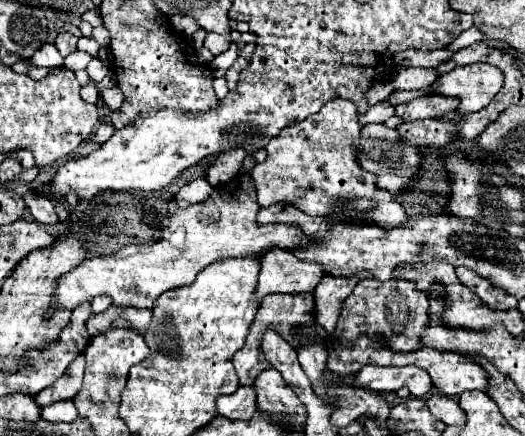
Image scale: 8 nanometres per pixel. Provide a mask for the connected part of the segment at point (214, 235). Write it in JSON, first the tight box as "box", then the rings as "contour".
{"box":[45,174,301,316],"contour":[[[245,174],[235,176],[229,184],[215,188],[209,200],[185,210],[177,208],[155,244],[129,244],[111,256],[83,260],[77,268],[63,274],[55,284],[55,294],[45,314],[51,316],[67,308],[73,310],[95,296],[109,296],[113,304],[121,308],[153,308],[159,294],[193,284],[195,276],[217,260],[257,256],[269,248],[301,248],[301,232],[297,232],[297,228],[289,228],[287,224],[261,226],[255,220],[257,210],[259,204],[253,180]]]}

